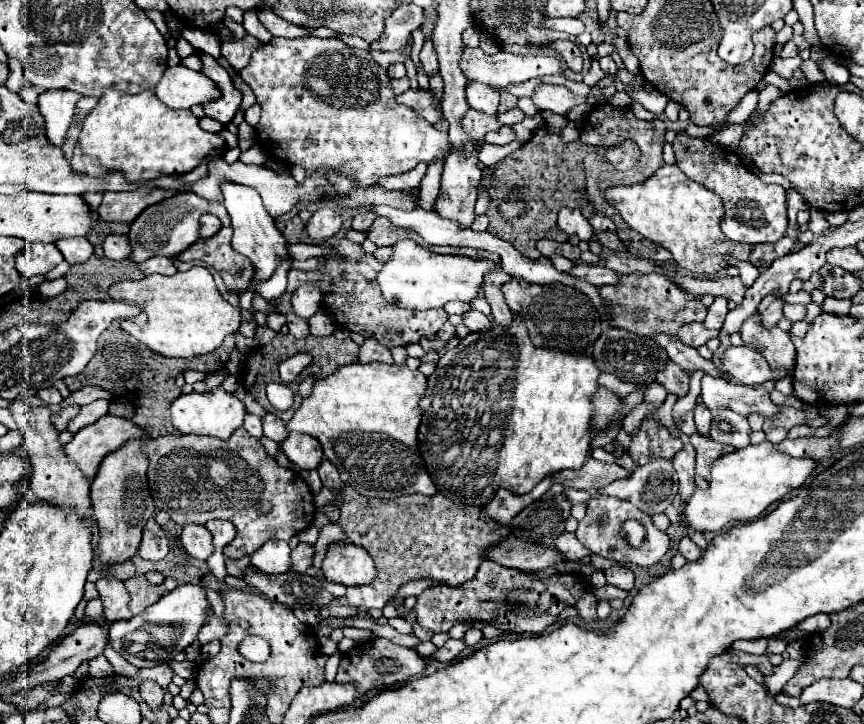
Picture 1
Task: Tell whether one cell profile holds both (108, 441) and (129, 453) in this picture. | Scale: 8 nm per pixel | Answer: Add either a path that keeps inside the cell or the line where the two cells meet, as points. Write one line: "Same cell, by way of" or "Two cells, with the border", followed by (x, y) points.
Two cells, with the border (91, 481), (96, 477), (102, 460), (108, 454), (119, 450), (130, 440), (143, 439)

